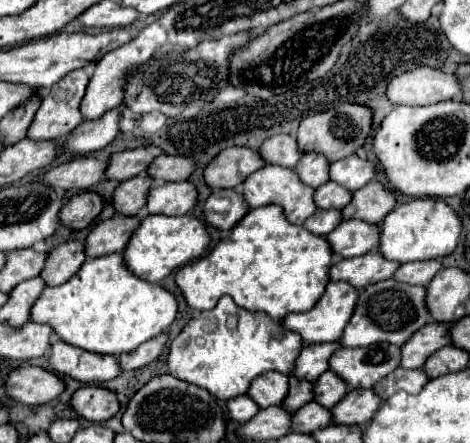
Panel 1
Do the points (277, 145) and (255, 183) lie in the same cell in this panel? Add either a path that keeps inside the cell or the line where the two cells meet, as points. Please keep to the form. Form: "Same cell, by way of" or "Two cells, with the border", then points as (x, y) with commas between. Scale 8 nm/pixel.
Two cells, with the border (265, 164), (275, 164), (278, 166), (283, 166), (284, 168), (294, 169)

